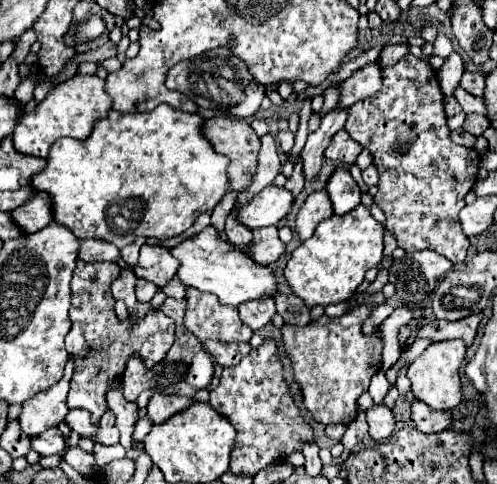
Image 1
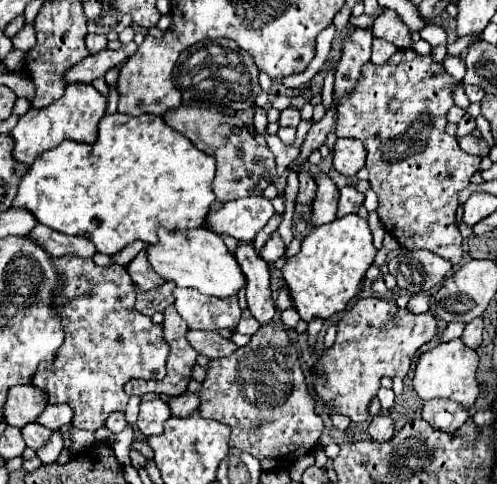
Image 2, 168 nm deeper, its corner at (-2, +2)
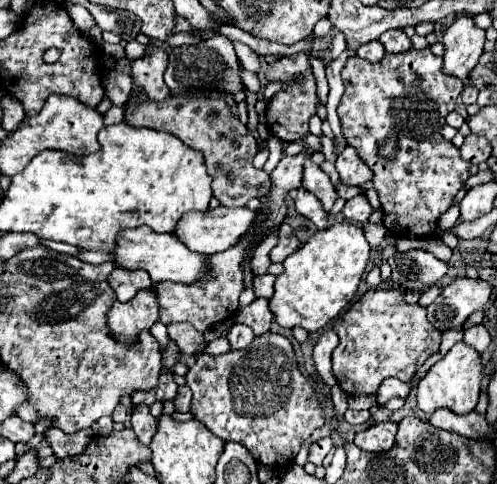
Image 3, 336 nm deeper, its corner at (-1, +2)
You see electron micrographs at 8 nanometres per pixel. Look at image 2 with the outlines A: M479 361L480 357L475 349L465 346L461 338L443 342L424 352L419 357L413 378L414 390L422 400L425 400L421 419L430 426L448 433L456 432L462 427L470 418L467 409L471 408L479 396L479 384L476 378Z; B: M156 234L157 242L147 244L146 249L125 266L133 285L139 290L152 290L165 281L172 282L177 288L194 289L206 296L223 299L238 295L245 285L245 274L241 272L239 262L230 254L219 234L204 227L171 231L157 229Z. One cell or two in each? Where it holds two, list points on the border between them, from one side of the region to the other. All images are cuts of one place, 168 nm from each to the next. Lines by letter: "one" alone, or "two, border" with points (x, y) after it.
A: two, border (425, 401), (432, 398), (447, 398), (467, 408)
B: two, border (145, 250), (146, 260), (163, 280)

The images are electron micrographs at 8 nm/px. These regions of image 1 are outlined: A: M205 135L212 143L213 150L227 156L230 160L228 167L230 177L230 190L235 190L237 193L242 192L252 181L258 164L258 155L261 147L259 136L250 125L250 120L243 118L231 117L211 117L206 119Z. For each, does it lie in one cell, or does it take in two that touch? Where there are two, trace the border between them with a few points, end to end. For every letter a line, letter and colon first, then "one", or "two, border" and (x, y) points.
A: one

